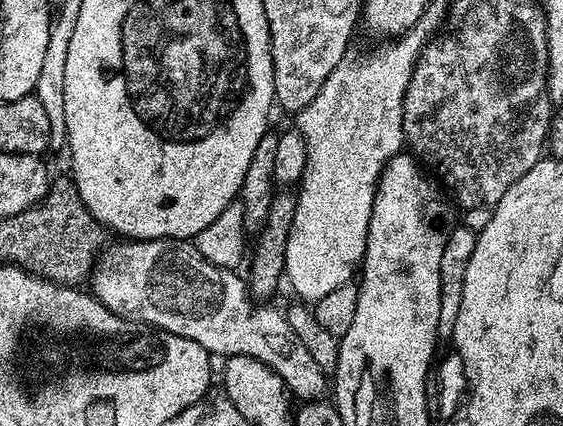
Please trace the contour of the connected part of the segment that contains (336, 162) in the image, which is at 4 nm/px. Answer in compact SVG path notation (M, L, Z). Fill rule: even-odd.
M411 28L404 35L392 38L380 51L371 51L367 59L351 59L337 65L335 74L327 80L306 114L327 115L327 120L316 131L306 132L307 169L297 191L295 219L291 223L289 240L289 283L300 300L314 305L335 289L352 282L360 270L367 249L375 191L383 169L394 155L405 147L403 134L403 99L411 84L415 64L427 46L427 31Z

